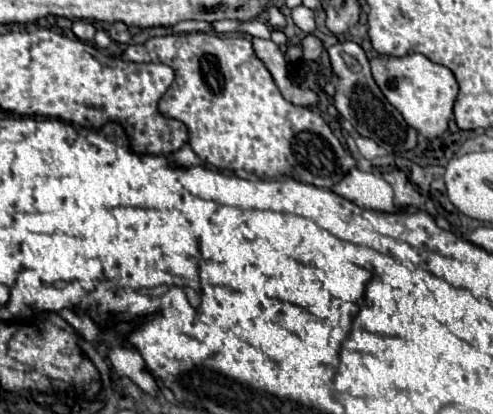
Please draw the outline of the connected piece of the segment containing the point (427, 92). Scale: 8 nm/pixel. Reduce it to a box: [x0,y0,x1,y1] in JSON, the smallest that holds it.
[371,53,459,141]

